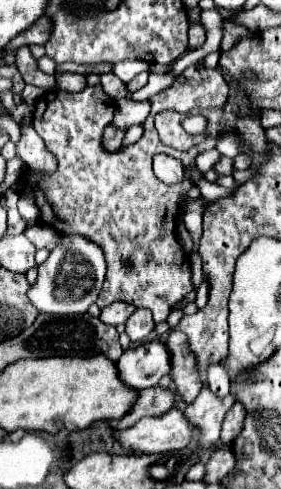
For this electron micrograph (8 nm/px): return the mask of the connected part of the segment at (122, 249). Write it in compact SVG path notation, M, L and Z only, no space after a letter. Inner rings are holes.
M202 61L188 67L180 77L174 79L172 87L156 93L150 103L152 111L148 119L144 121L144 135L138 143L120 149L116 153L108 153L102 149L102 131L114 117L114 103L108 99L102 87L86 87L82 93L62 93L62 91L48 91L42 95L36 103L34 111L34 129L44 139L46 147L56 155L58 169L52 175L32 173L26 171L26 181L22 183L20 195L34 197L38 209L40 209L40 221L48 227L56 229L58 233L78 233L86 235L90 241L98 243L106 255L108 261L108 275L104 281L104 287L98 295L96 305L102 309L114 301L124 301L134 307L148 307L154 313L154 321L162 323L170 315L170 309L174 303L186 297L194 289L192 283L192 269L188 263L188 255L182 251L176 235L176 221L178 221L178 201L182 193L192 185L192 181L186 177L180 185L166 185L162 183L154 171L152 171L152 157L162 147L166 151L166 145L158 141L158 133L154 129L154 115L164 109L176 109L180 113L188 113L192 109L204 109L204 107L222 107L226 99L226 83L218 69L208 69ZM122 257L132 261L132 271L126 271L122 267Z

